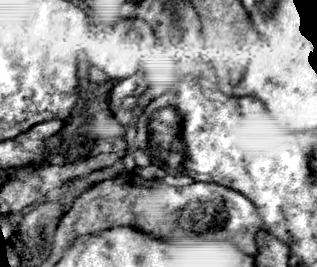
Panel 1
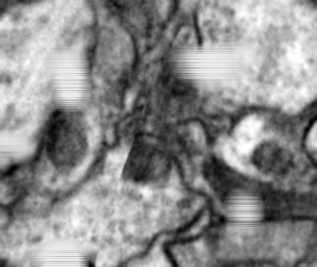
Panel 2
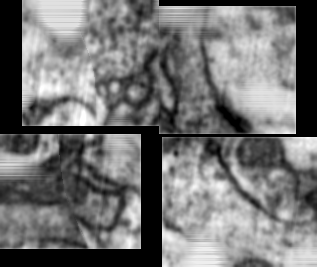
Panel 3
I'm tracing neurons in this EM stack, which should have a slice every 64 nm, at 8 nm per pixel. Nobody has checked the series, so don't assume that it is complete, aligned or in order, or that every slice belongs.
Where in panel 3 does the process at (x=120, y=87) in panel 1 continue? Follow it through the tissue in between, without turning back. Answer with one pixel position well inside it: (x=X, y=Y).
(x=135, y=91)

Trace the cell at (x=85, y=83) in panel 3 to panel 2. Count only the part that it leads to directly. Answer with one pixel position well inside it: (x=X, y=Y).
(x=264, y=47)

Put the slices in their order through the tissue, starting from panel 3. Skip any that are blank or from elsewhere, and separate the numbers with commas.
3, 2, 1

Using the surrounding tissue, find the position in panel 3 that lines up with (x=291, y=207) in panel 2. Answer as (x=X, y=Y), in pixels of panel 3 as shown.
(x=3, y=187)

